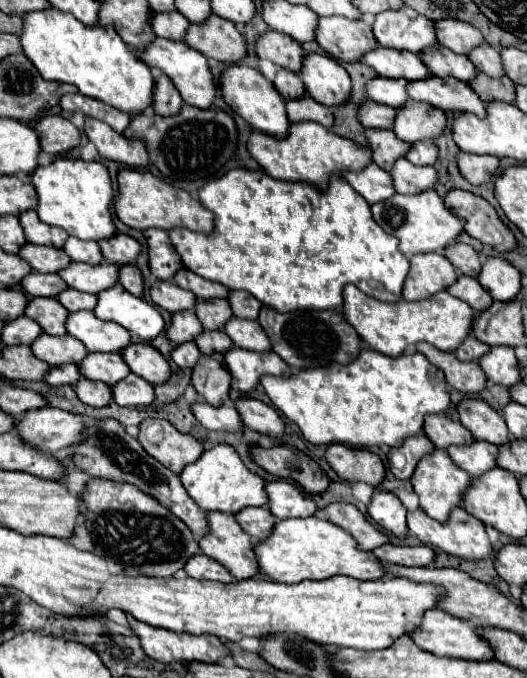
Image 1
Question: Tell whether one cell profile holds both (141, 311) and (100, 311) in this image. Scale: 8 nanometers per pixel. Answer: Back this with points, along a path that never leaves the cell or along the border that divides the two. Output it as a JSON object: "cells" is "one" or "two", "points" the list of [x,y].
{"cells":"one","points":[[139,313],[115,304]]}

